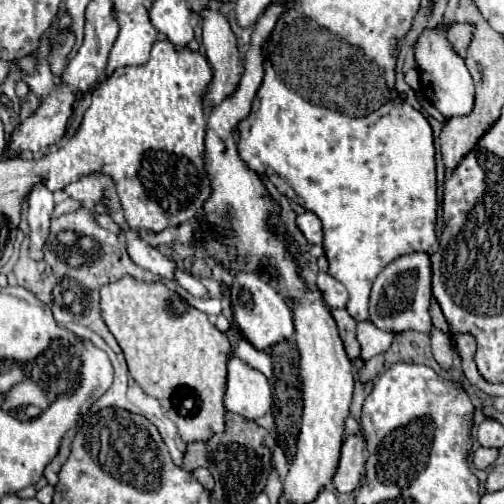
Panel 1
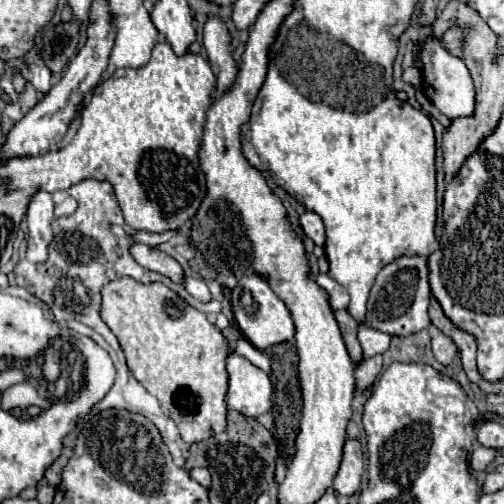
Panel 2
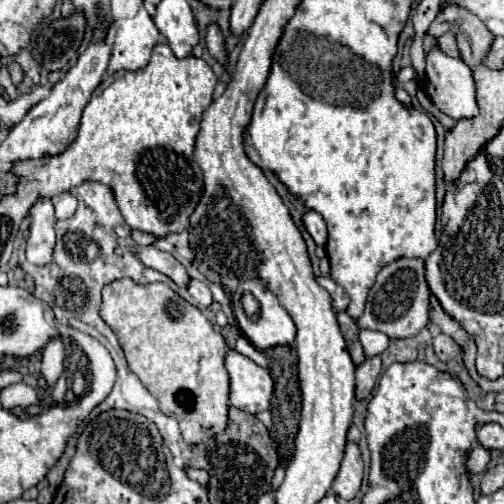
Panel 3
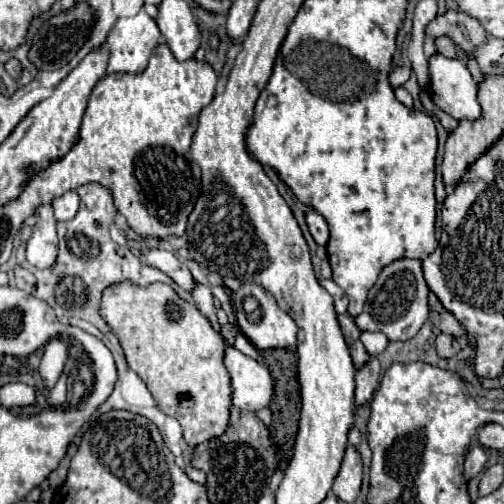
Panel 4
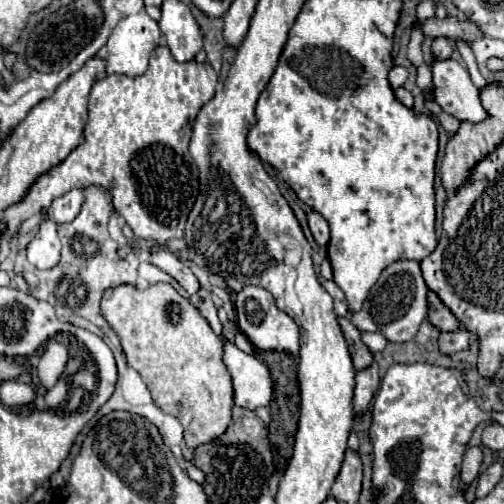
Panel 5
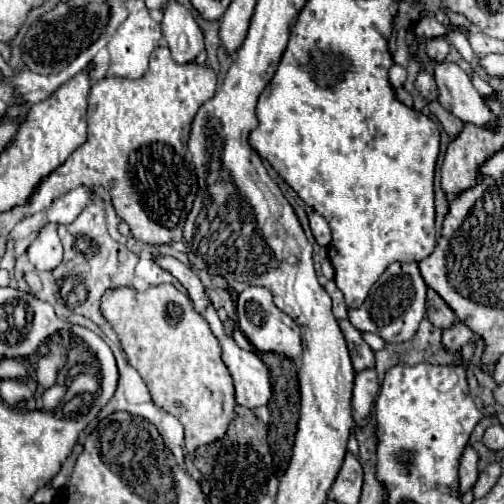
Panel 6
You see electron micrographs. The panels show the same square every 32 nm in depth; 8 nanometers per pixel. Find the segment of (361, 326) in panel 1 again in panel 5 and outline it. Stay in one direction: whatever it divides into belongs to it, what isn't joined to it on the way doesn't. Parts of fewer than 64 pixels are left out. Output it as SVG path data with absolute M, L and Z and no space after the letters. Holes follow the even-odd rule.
M364 332L364 334L362 334L362 340L364 340L364 344L370 348L372 354L384 350L386 344L388 344L388 342L384 340L384 336L380 336L380 334L376 334L376 332Z

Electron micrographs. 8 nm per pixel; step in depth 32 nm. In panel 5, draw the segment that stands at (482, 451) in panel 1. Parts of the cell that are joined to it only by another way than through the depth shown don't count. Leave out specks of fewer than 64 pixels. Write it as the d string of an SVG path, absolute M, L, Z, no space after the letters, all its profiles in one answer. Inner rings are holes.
M468 448L466 454L464 454L464 460L462 460L462 470L460 470L460 476L462 476L462 482L464 482L464 488L468 488L478 472L480 472L480 464L482 464L482 452L478 448Z

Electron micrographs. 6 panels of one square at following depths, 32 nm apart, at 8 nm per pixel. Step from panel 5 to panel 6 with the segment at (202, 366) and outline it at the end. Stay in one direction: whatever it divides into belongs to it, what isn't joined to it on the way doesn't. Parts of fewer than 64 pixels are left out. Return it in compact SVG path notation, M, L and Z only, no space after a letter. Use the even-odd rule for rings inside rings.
M172 284L152 286L144 292L136 292L134 288L114 288L104 292L100 310L102 316L112 324L116 336L120 338L130 366L134 366L146 382L152 394L152 402L156 406L162 406L166 412L170 412L184 424L186 448L190 448L188 456L192 458L192 450L196 450L198 446L206 446L220 440L226 434L228 424L236 416L232 376L220 358L222 352L216 336L212 334L208 322L192 308L190 298Z

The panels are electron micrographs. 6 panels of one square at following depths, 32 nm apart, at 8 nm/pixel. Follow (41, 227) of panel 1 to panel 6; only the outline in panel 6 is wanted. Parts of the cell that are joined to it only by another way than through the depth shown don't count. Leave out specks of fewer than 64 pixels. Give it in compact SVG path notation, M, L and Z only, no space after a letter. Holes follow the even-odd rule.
M46 224L38 238L28 248L28 258L38 270L54 270L62 262L62 244L56 234L56 224Z

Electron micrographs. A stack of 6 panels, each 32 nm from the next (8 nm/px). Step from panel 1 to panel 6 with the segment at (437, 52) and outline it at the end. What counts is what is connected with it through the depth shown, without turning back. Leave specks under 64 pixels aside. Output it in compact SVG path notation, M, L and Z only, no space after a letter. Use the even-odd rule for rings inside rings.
M438 64L434 78L440 90L438 102L448 112L458 116L462 122L486 126L494 132L494 112L486 106L484 98L478 94L468 74L458 64Z

